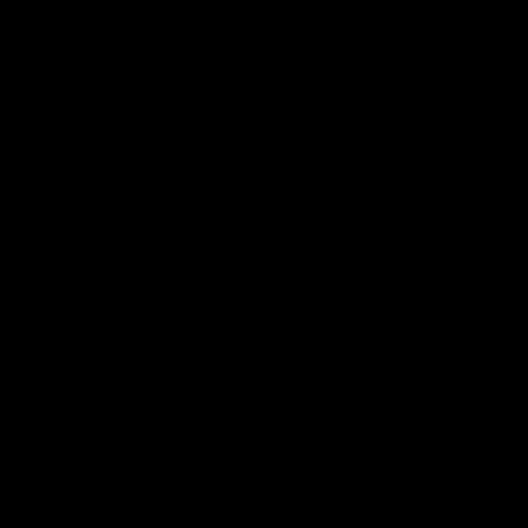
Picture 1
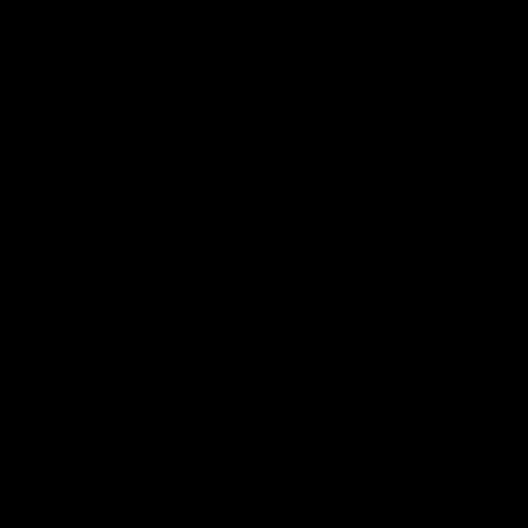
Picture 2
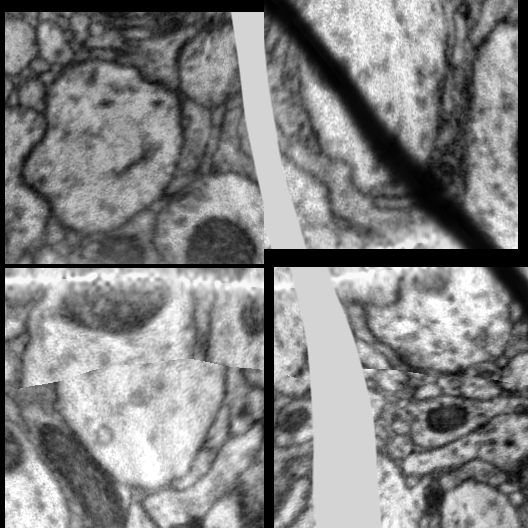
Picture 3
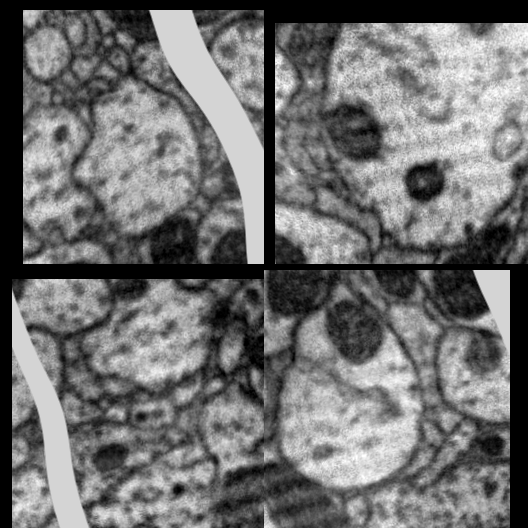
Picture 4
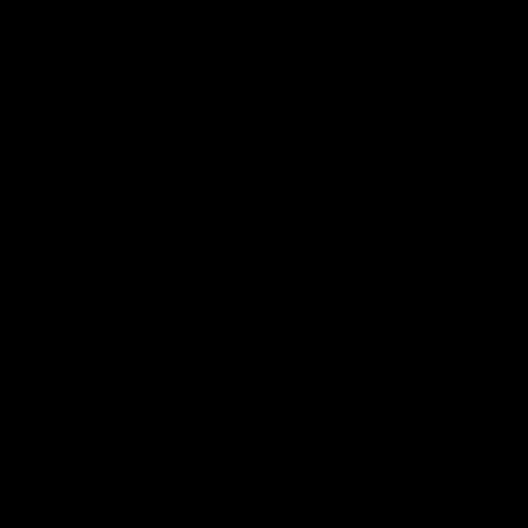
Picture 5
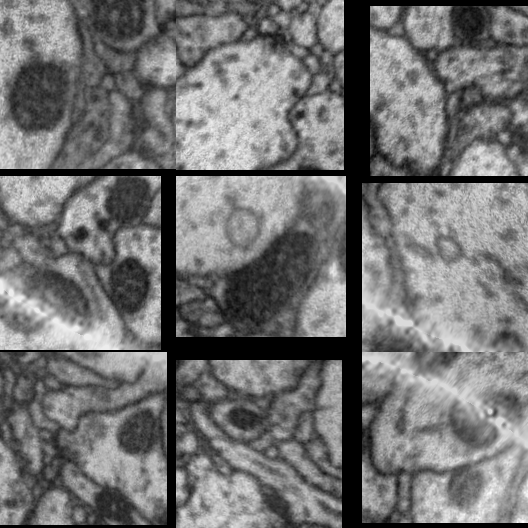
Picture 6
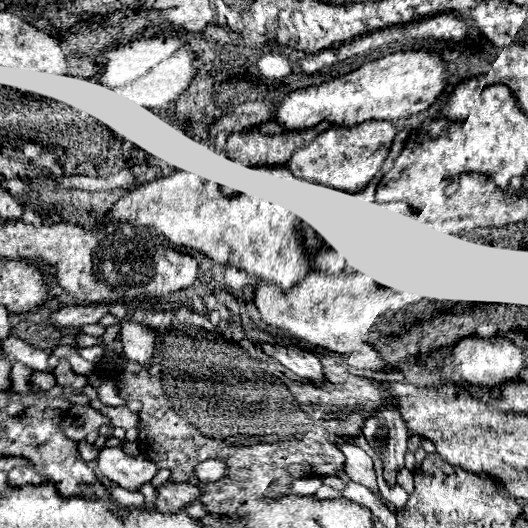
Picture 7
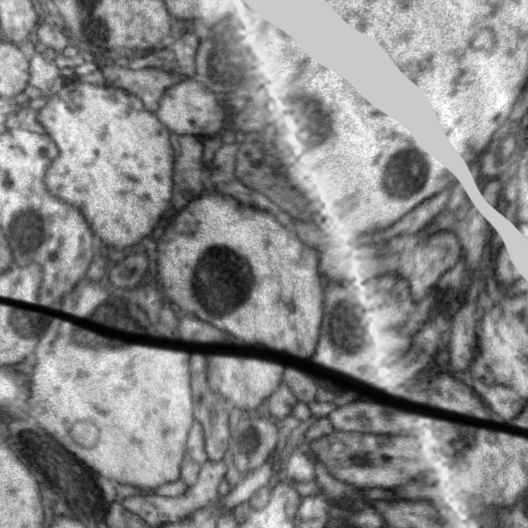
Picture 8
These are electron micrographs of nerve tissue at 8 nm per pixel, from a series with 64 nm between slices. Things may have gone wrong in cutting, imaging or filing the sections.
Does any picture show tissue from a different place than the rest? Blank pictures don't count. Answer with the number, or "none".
7

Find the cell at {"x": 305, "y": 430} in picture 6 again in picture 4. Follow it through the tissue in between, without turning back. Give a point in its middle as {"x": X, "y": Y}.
{"x": 434, "y": 438}

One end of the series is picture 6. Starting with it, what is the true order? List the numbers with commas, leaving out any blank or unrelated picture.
6, 8, 3, 4

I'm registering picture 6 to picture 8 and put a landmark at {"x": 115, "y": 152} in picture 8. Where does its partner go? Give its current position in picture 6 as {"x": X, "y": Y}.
{"x": 229, "y": 113}

